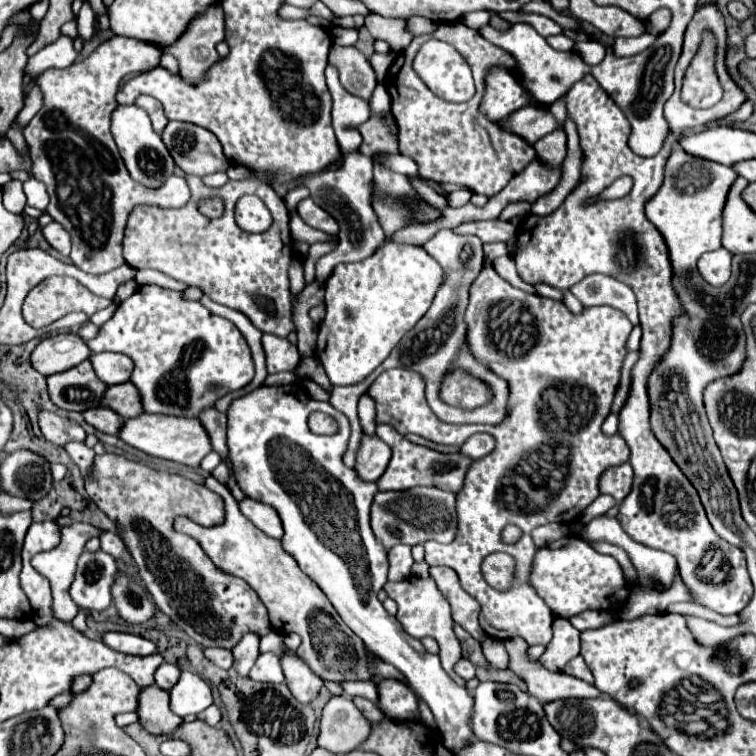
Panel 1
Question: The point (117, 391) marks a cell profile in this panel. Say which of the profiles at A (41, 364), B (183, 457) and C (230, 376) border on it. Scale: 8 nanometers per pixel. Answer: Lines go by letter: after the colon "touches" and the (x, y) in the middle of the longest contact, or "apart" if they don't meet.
A: apart
B: touches (133, 416)
C: touches (137, 394)

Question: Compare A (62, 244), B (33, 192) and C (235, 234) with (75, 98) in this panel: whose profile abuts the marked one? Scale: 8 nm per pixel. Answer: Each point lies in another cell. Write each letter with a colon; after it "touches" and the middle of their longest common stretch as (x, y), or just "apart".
A: touches (68, 234)
B: touches (45, 187)
C: touches (157, 207)

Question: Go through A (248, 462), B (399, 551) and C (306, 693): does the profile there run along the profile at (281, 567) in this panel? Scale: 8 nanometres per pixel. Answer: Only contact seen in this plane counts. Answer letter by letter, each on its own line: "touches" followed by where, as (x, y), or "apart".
A: touches (325, 595)
B: apart
C: touches (308, 666)

